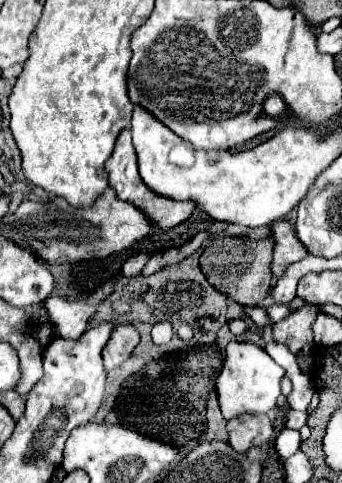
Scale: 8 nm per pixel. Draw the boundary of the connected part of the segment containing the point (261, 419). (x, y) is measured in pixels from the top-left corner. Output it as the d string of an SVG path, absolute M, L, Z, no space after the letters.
M266 414L262 416L238 416L228 422L230 446L236 452L246 452L252 446L260 446L274 436L274 426Z

